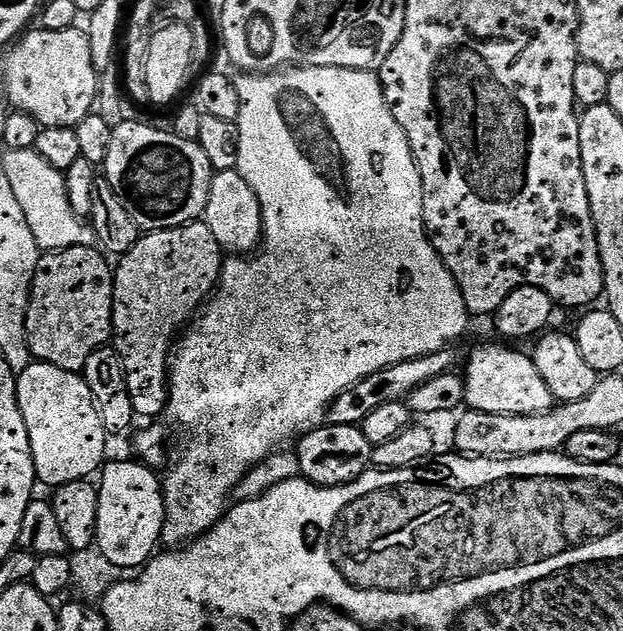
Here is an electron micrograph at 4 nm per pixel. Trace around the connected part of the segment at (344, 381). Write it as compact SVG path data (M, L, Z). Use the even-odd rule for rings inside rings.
M289 66L284 70L241 74L236 77L235 83L241 103L241 113L235 121L239 130L239 162L236 171L241 173L247 186L255 190L255 198L259 198L263 214L263 243L256 254L237 254L222 263L221 279L217 281L211 299L200 309L196 319L184 329L185 337L183 332L176 341L175 355L167 368L167 416L181 427L181 432L185 435L185 449L182 450L181 457L174 462L173 469L171 464L163 476L166 518L161 539L169 546L184 546L205 532L210 532L225 516L225 499L234 495L241 479L255 465L264 462L274 452L284 449L288 440L296 441L326 423L330 406L347 389L375 374L375 370L383 370L399 362L418 360L421 356L429 356L441 348L450 347L457 342L453 340L459 339L468 330L469 320L471 321L471 314L463 302L463 294L455 278L451 278L447 266L431 246L425 232L421 171L417 169L413 151L407 142L407 134L403 134L399 122L395 122L383 98L380 75L376 71L364 72L358 68Z

